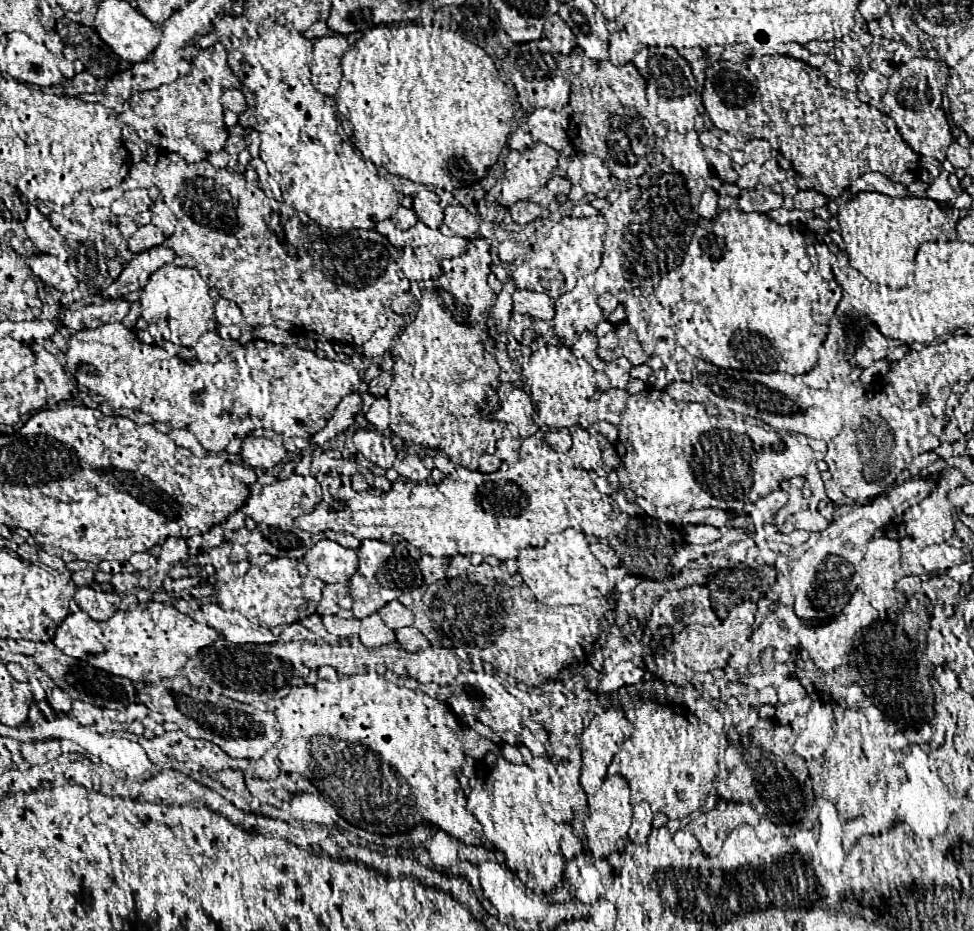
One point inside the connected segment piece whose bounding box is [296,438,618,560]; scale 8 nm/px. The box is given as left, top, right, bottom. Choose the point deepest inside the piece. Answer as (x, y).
(523, 502)

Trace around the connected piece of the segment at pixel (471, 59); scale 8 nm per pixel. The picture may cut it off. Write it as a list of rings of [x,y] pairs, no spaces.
[[[414,22],[374,26],[348,46],[338,72],[340,84],[334,100],[346,136],[366,160],[392,176],[440,190],[458,190],[482,180],[506,144],[514,98],[506,92],[486,52],[454,32]]]

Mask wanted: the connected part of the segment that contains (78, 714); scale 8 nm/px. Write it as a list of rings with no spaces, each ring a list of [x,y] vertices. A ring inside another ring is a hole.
[[[74,700],[70,714],[72,714],[82,726],[92,726],[92,724],[102,716],[102,710],[96,708],[96,706],[92,706],[92,704],[88,704],[88,702]]]

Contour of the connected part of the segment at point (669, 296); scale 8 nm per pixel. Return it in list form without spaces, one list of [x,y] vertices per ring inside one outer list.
[[[676,272],[666,274],[666,278],[662,278],[662,282],[658,282],[654,294],[664,308],[678,304],[682,300],[682,284],[680,284],[678,274]]]

